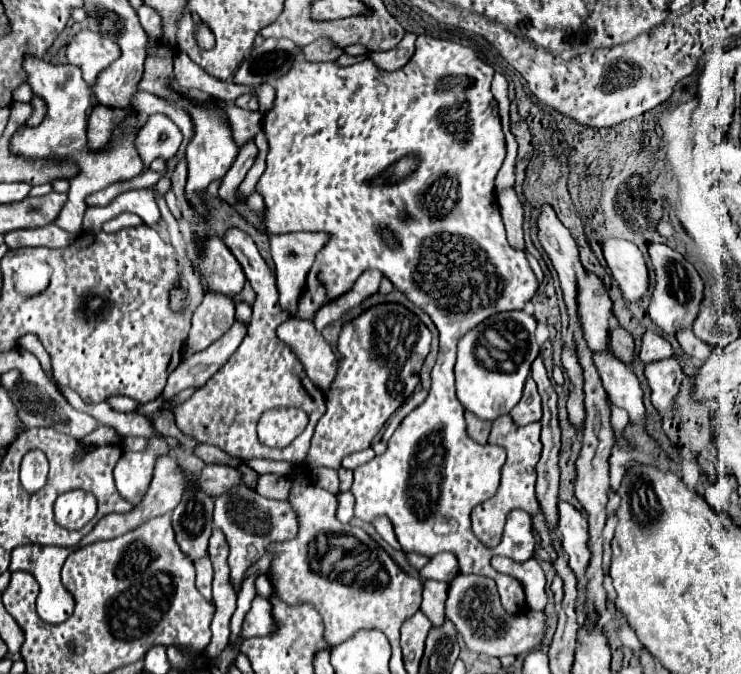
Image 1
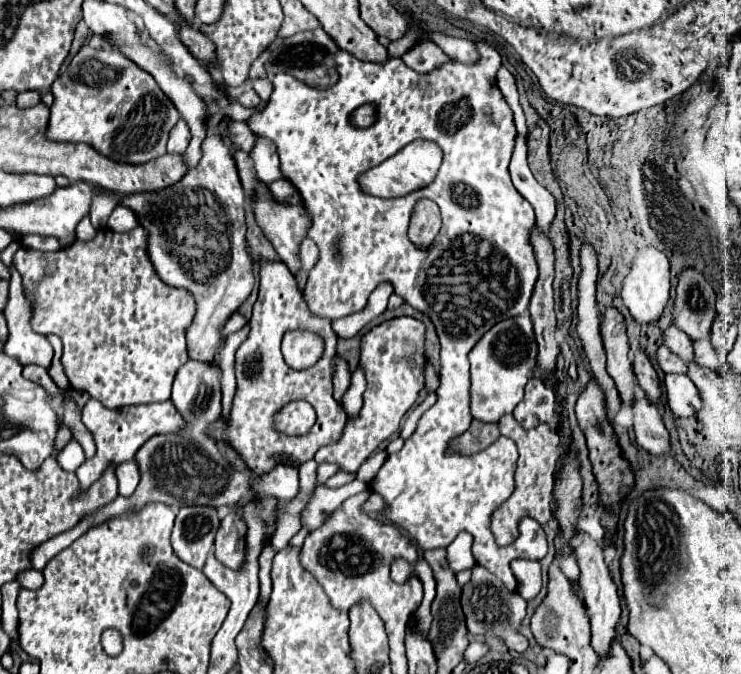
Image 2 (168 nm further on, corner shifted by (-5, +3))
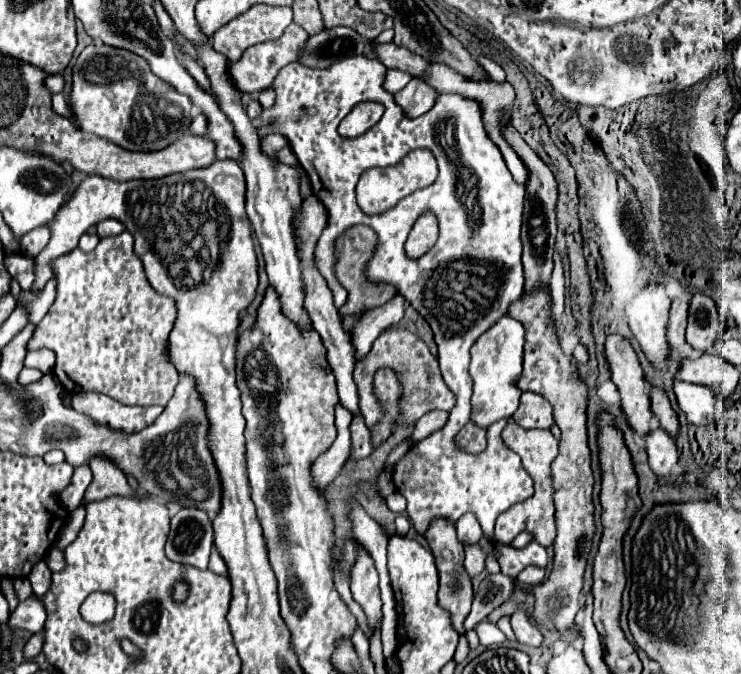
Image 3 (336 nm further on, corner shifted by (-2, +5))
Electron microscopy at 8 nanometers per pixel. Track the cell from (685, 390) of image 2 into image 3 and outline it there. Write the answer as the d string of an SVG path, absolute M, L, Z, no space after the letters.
M674 380L674 394L680 410L686 414L686 420L690 424L702 426L712 422L716 396L710 392L708 386L696 386L696 384Z

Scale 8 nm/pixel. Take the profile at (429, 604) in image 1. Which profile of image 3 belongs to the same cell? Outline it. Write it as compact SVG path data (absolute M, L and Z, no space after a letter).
M478 544L474 546L468 546L466 548L466 560L464 560L464 568L468 572L470 578L478 576L482 570L484 570L484 552L480 550Z

